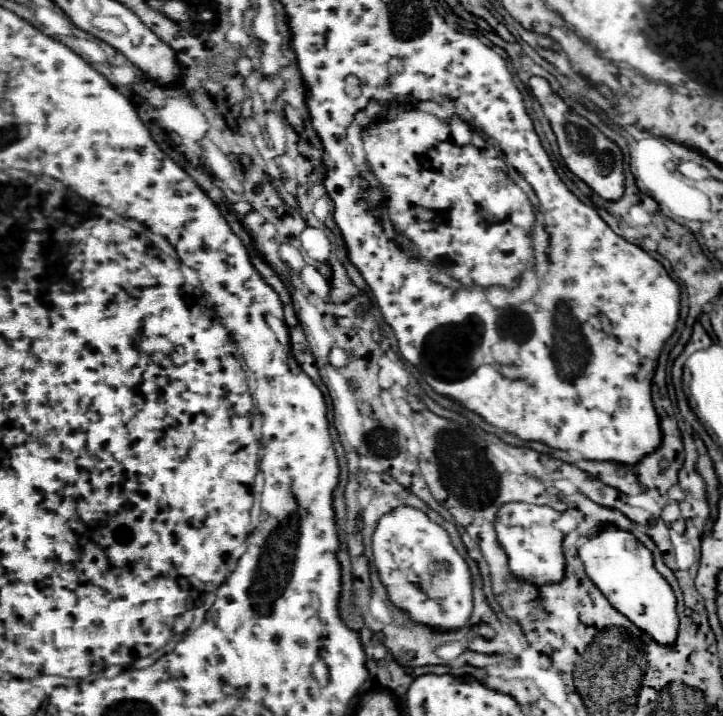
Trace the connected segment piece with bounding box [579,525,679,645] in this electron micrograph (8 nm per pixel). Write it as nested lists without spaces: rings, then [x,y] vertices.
[[[605,525],[597,535],[587,537],[579,543],[579,559],[585,565],[589,579],[601,589],[609,603],[621,611],[631,623],[647,631],[657,643],[673,645],[677,637],[677,611],[675,593],[671,585],[653,565],[651,551],[629,531],[617,525]]]

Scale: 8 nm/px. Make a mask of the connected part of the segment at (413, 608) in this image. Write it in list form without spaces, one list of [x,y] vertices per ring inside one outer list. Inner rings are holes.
[[[403,505],[383,515],[373,533],[373,557],[375,557],[375,567],[379,571],[379,577],[387,587],[391,603],[395,607],[405,609],[411,615],[411,619],[415,619],[417,623],[425,623],[437,631],[459,629],[469,623],[469,617],[473,613],[473,579],[471,579],[469,565],[463,559],[463,555],[459,555],[459,551],[453,547],[449,533],[441,525],[431,521],[427,513]]]

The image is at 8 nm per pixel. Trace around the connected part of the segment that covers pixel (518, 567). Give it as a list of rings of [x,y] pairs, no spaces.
[[[507,503],[497,513],[497,537],[509,557],[509,569],[517,579],[525,579],[533,585],[557,583],[565,575],[563,559],[563,533],[553,527],[559,513],[547,505],[533,503]]]

